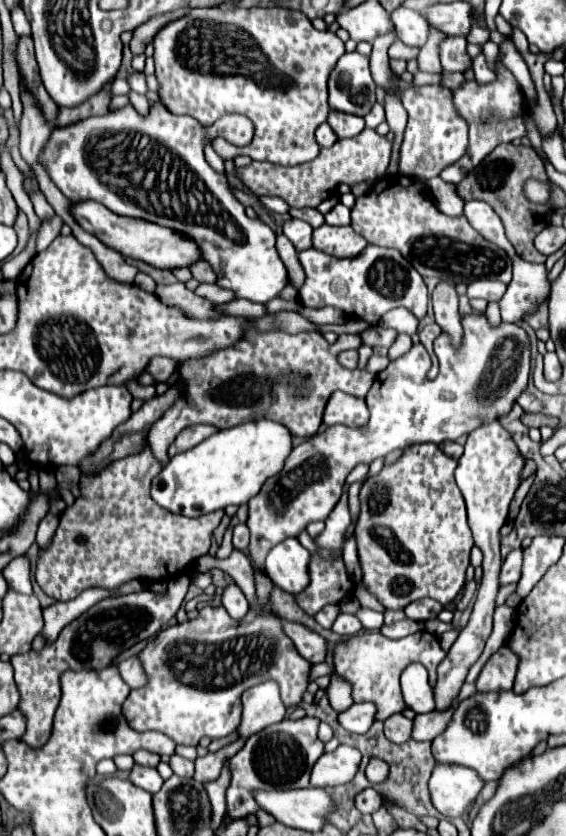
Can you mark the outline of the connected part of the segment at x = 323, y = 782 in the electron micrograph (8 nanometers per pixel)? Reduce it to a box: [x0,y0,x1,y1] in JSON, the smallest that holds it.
[312,746,360,786]

